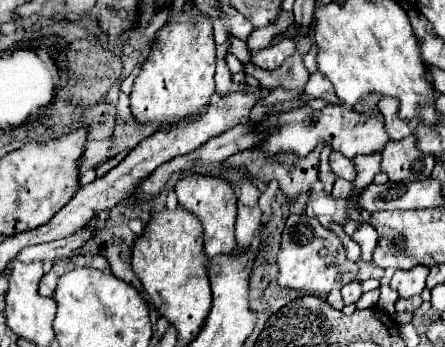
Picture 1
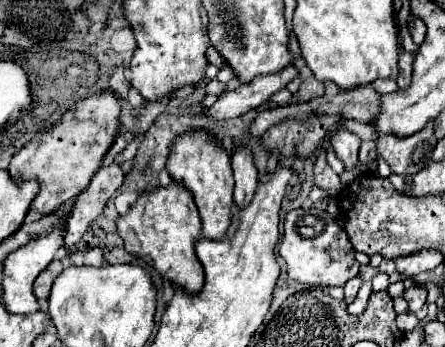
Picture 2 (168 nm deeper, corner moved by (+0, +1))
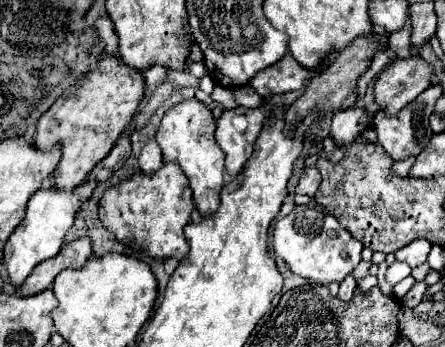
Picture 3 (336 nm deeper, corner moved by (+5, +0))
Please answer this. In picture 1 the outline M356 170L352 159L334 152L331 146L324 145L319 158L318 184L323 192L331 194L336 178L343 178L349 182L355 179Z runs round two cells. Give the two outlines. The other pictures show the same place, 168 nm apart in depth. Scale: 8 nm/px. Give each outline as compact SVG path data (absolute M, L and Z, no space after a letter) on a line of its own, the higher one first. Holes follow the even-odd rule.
M324 145L319 158L318 184L326 194L331 194L332 186L336 180L336 176L332 173L329 165L329 157L332 152L331 146Z
M334 151L330 153L329 165L336 178L343 178L349 182L355 179L356 170L352 159L346 158L343 154Z

